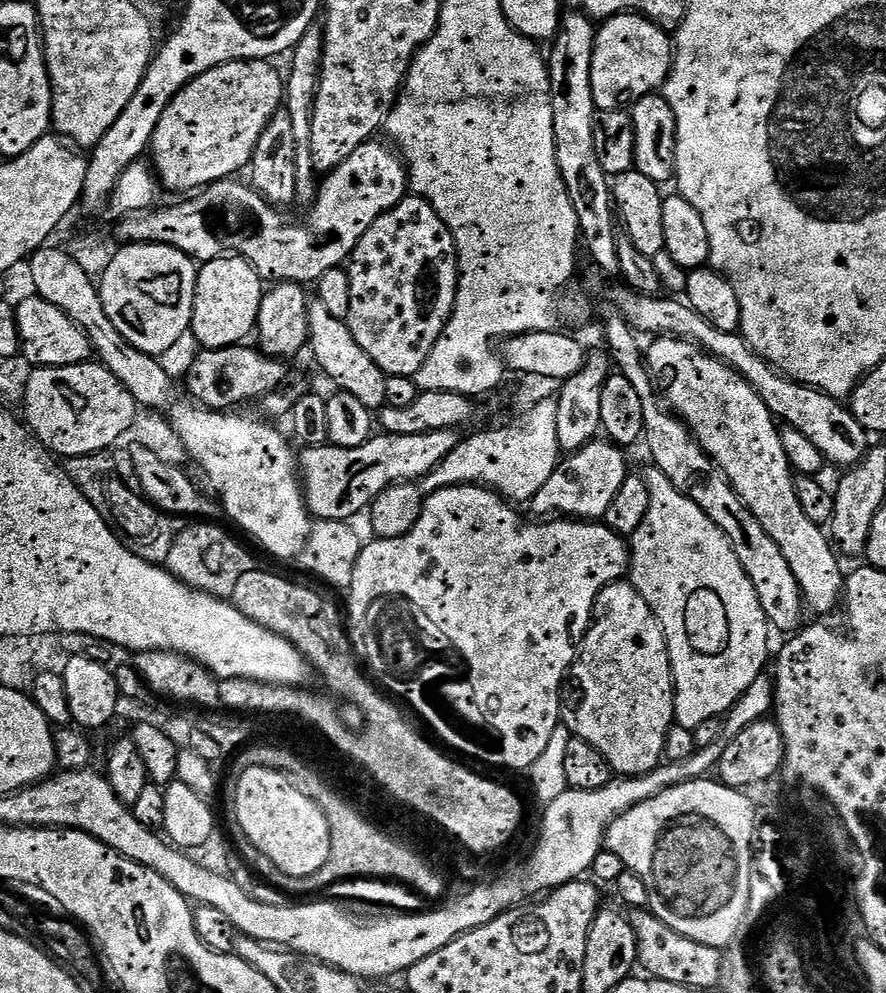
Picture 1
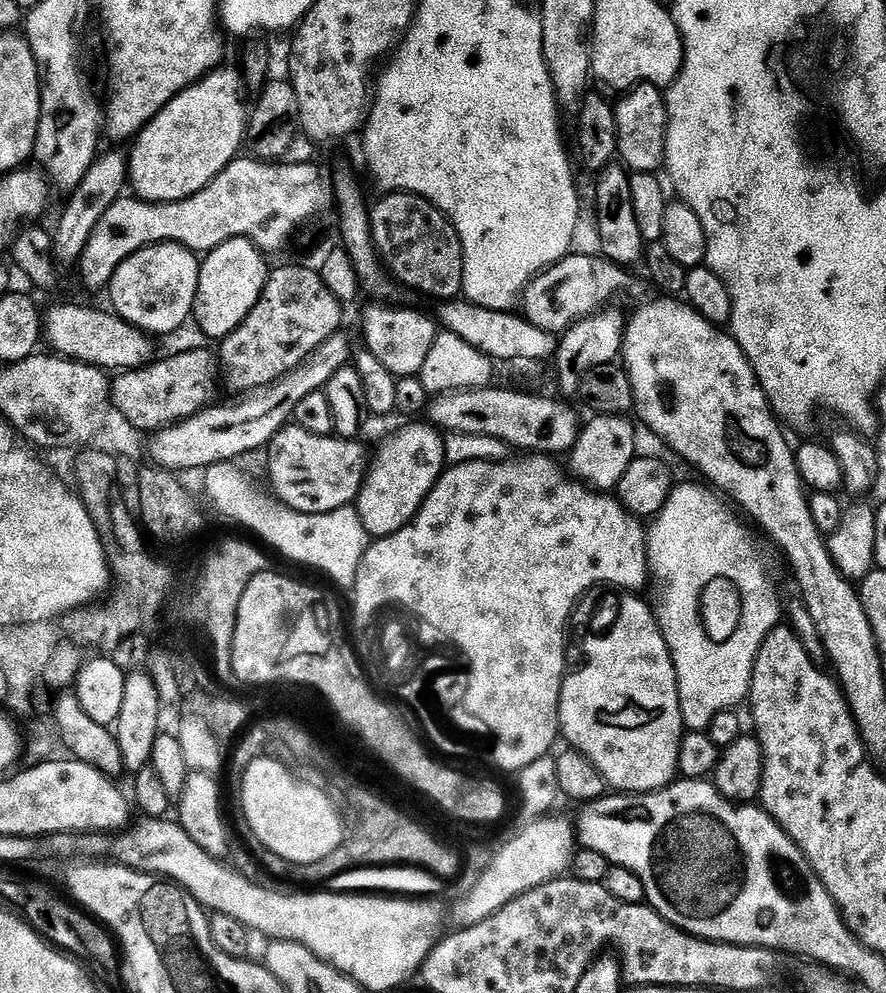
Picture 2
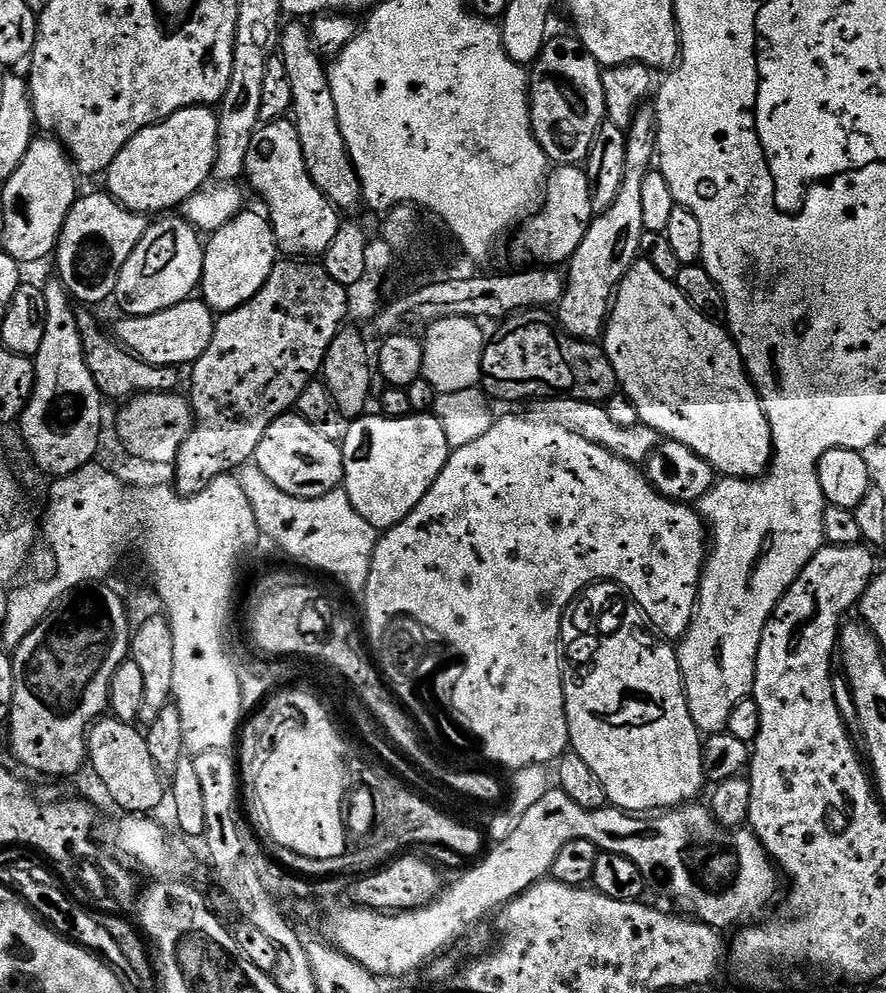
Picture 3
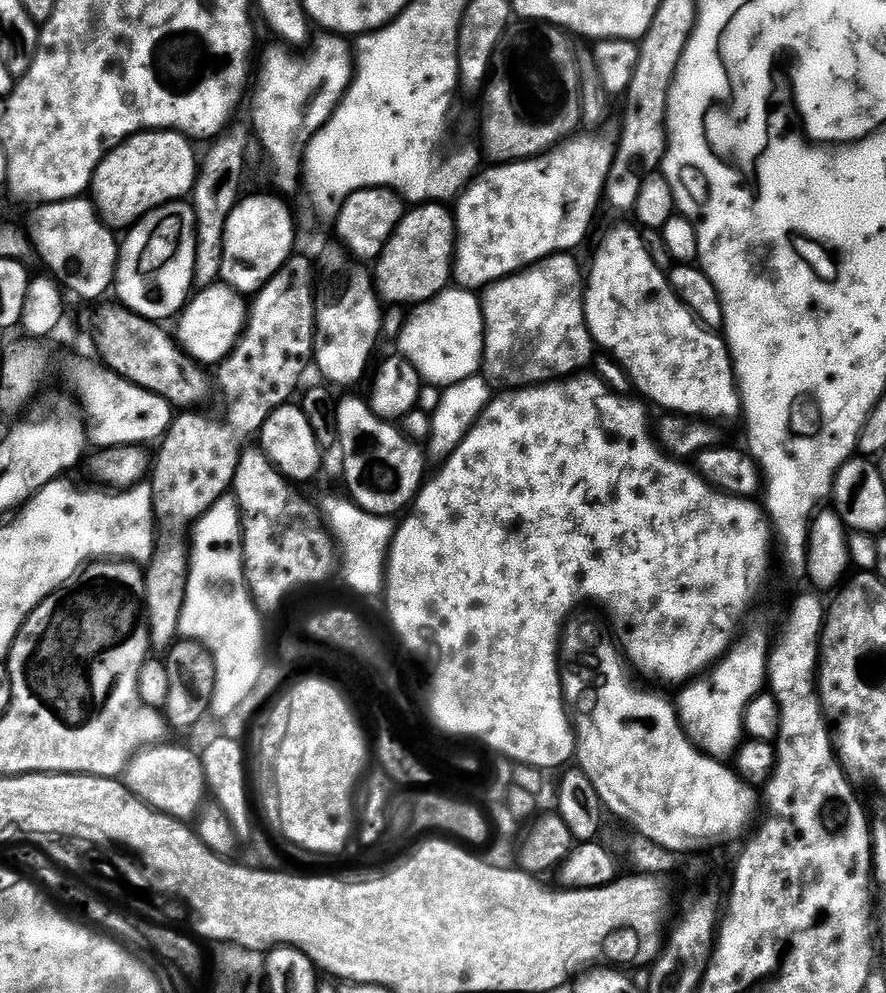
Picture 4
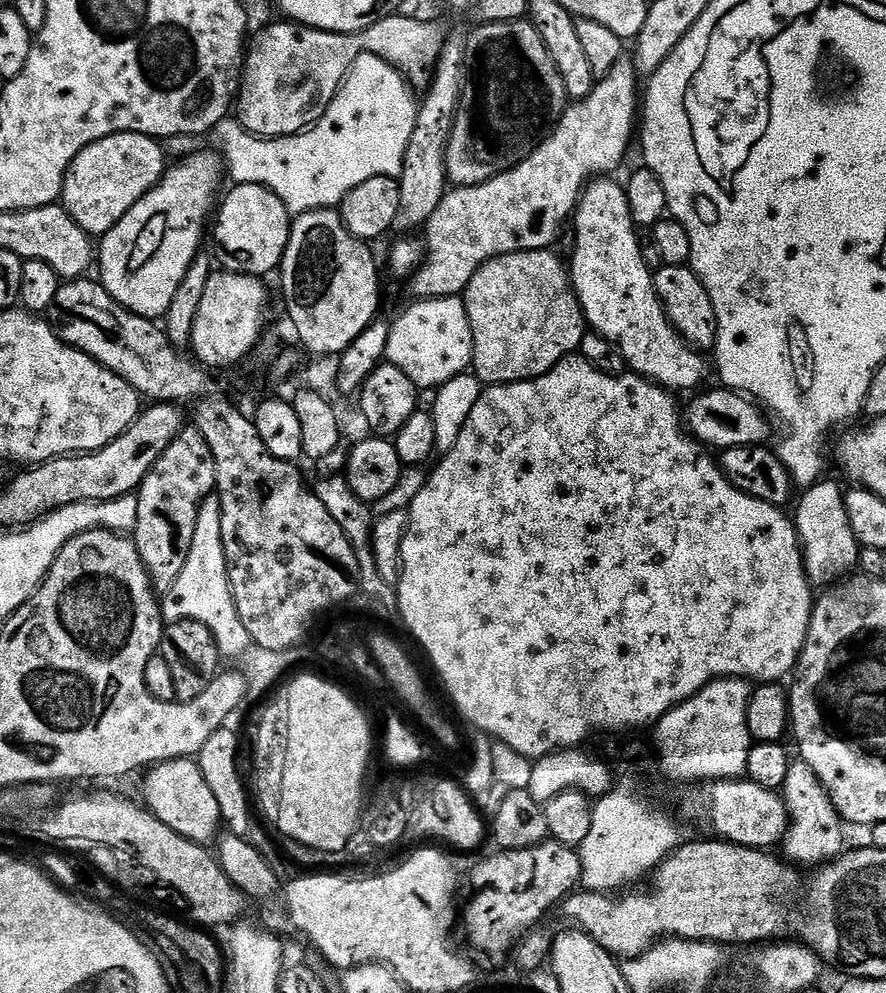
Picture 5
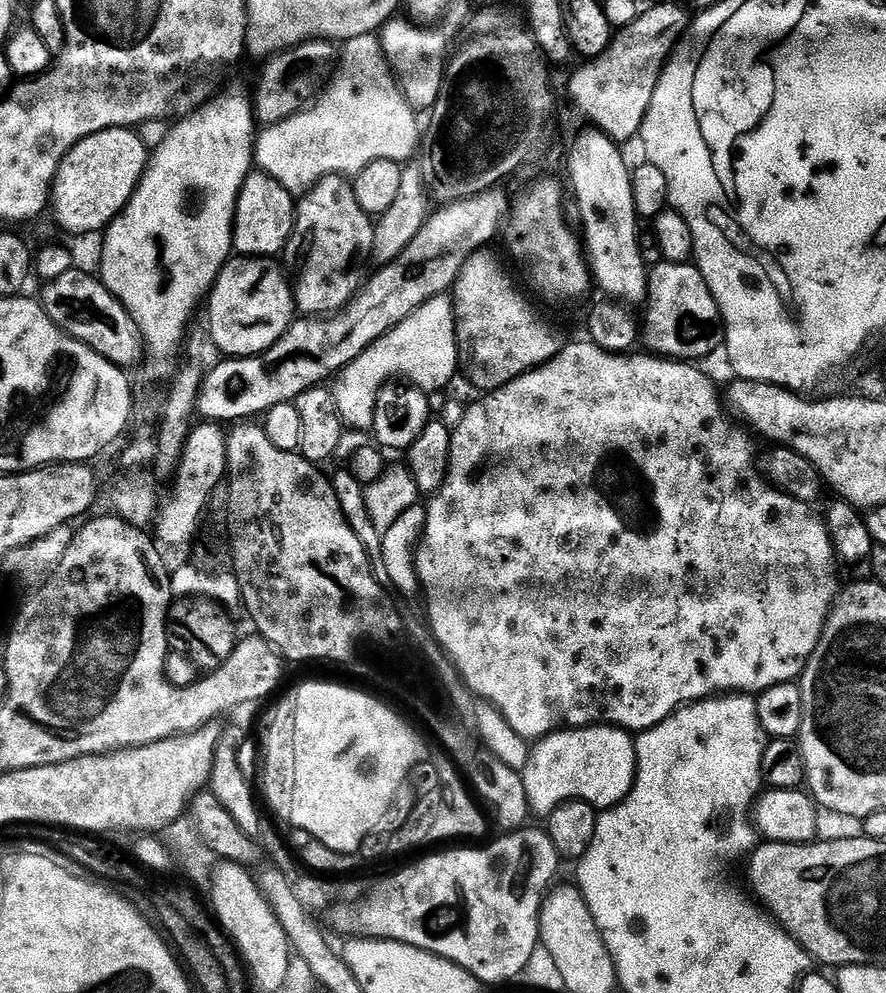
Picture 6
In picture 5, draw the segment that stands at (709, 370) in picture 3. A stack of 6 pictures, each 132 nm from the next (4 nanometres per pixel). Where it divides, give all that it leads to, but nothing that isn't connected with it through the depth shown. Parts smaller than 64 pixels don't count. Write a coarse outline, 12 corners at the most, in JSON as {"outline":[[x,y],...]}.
{"outline":[[623,183],[578,205],[584,318],[665,389],[704,360],[672,323]]}

